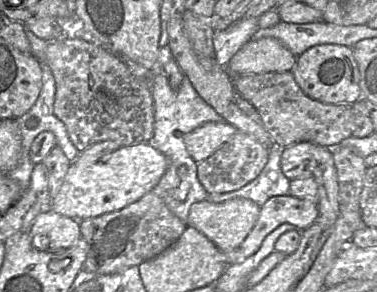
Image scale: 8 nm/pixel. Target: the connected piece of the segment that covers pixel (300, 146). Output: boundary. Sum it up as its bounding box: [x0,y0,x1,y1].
[281,142,314,179]

